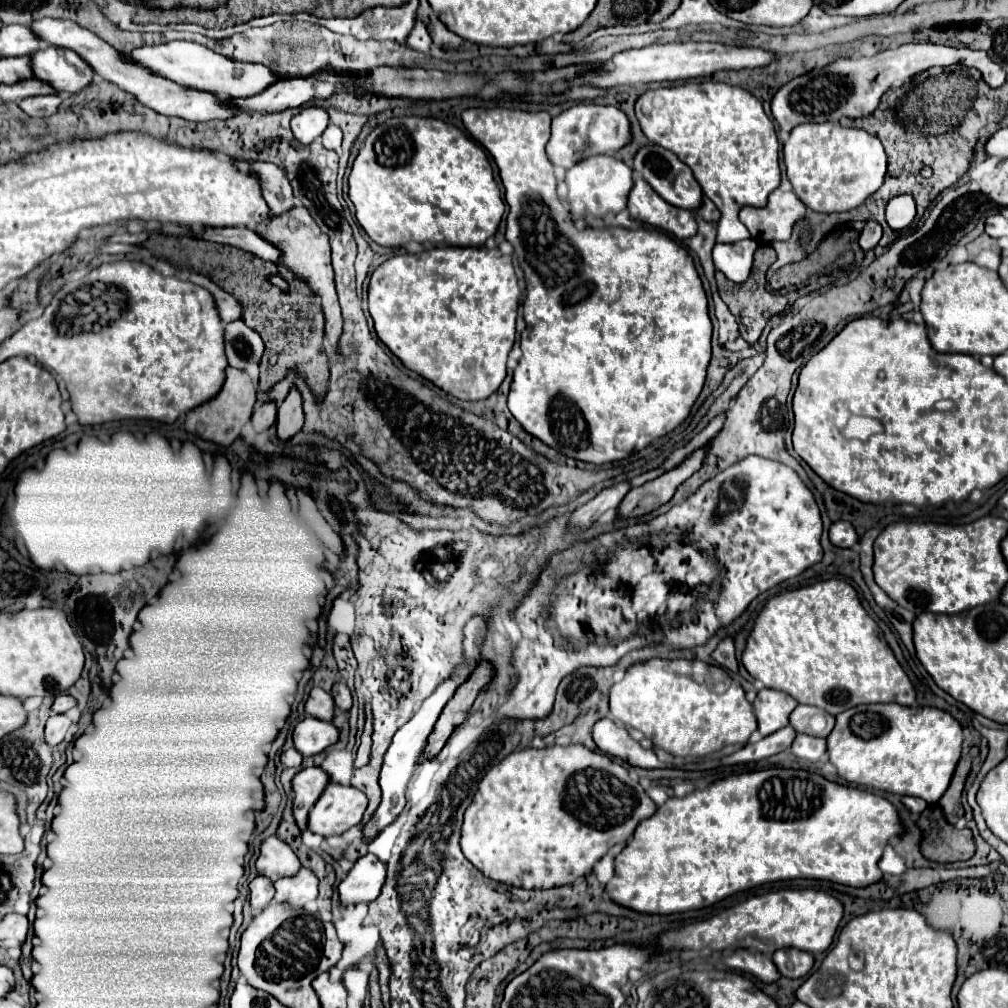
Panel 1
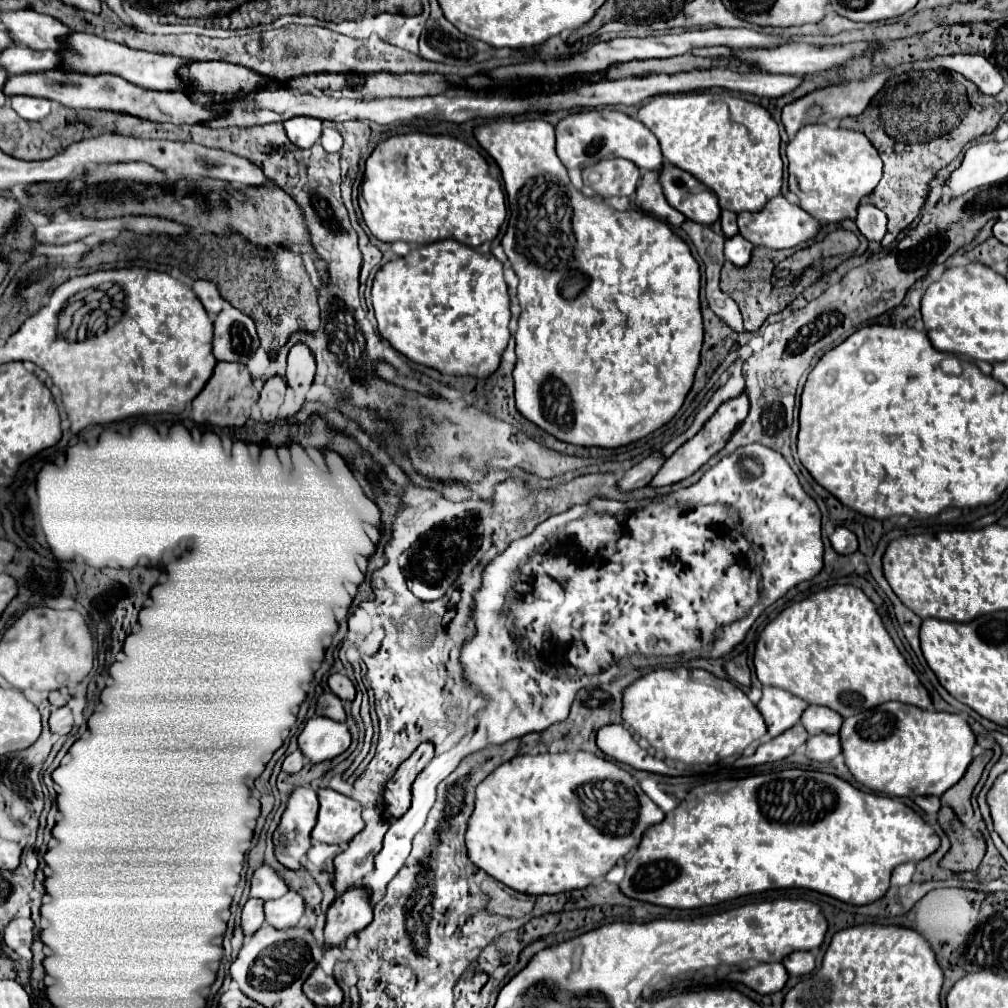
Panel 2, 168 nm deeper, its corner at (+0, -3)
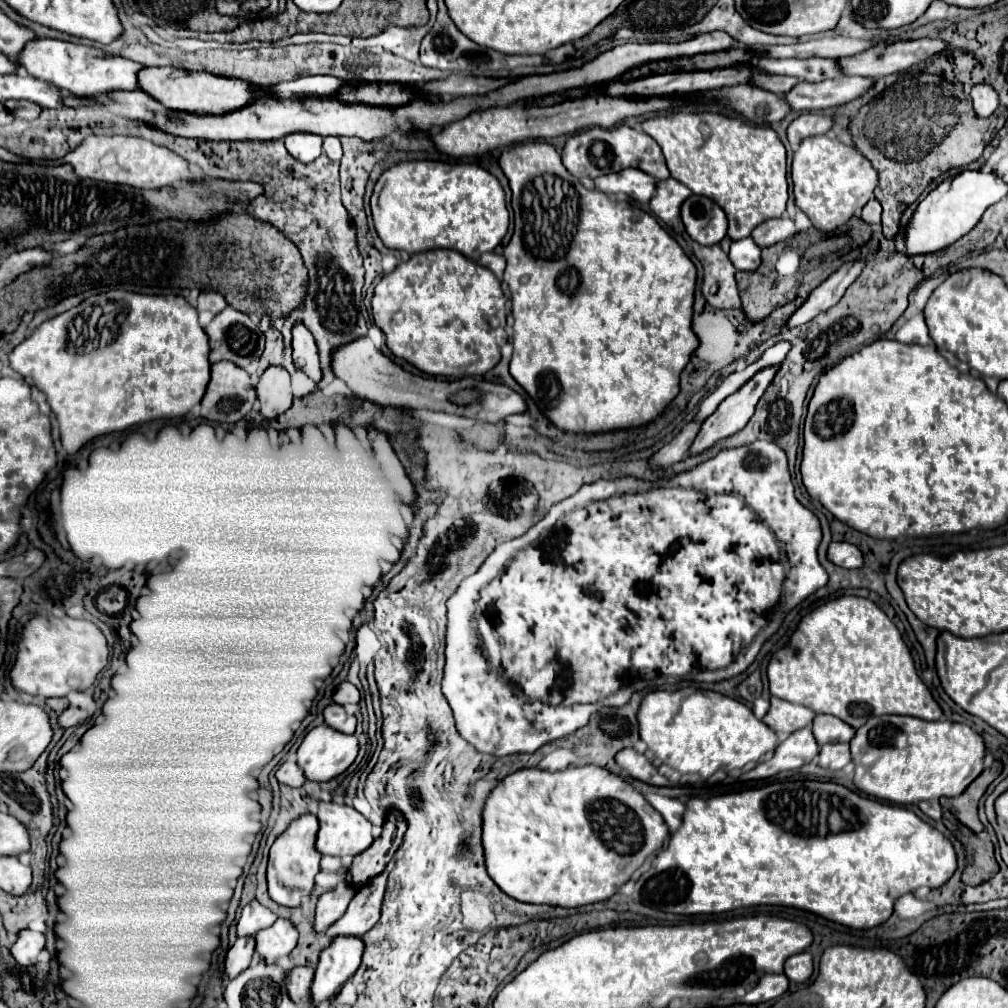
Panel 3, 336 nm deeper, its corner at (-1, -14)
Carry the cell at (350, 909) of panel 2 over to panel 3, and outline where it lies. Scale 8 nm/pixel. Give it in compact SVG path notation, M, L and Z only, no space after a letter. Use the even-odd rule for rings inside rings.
M336 936L320 954L312 984L312 1004L330 1000L334 990L348 982L362 960L364 942L360 936Z

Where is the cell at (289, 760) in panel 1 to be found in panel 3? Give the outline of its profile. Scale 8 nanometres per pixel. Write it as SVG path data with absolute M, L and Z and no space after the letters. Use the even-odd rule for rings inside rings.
M286 760L286 762L278 768L276 778L278 778L278 782L288 784L288 786L292 786L292 788L300 788L300 786L306 782L304 772L298 768L298 764L296 764L294 760Z

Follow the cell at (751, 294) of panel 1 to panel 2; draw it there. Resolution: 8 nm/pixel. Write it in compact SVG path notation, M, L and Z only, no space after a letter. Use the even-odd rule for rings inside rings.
M755 247L749 265L735 267L735 265L725 263L723 271L721 271L721 289L737 301L737 305L743 313L745 331L757 331L769 315L783 311L785 305L789 303L789 301L779 301L783 295L773 295L773 285L767 281L767 271L771 271L769 263L767 263L767 251L769 249L765 249L765 247ZM769 293L771 293L773 301L769 301ZM779 305L783 305L783 307L779 307Z

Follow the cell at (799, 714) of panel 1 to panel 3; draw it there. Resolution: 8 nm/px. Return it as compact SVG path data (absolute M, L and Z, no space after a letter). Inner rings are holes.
M818 714L814 718L812 732L820 746L828 742L850 742L854 736L854 728L850 728L846 722L838 720L836 716L828 716L828 714Z

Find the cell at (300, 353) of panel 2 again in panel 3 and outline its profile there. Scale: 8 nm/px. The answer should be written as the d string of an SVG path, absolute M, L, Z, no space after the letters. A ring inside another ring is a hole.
M296 324L292 330L292 358L294 358L294 366L302 372L308 374L308 378L312 378L316 384L322 380L322 372L320 372L320 358L318 358L318 348L316 342L312 338L312 334L302 326Z

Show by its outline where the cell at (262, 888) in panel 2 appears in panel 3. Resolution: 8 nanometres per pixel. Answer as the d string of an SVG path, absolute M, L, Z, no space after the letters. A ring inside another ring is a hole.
M252 900L242 908L242 914L238 920L238 936L258 934L262 928L272 926L276 922L276 918L278 916L270 908L266 908L258 900Z

